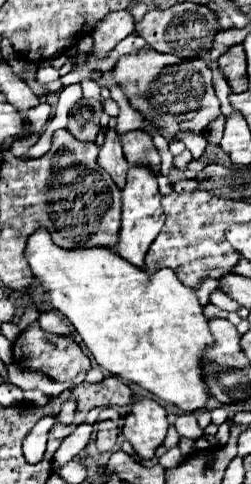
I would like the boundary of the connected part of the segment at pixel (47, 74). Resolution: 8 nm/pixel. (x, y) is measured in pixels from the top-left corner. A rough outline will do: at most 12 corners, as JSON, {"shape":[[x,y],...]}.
{"shape":[[42,63],[36,79],[47,84],[59,78],[58,70]]}

